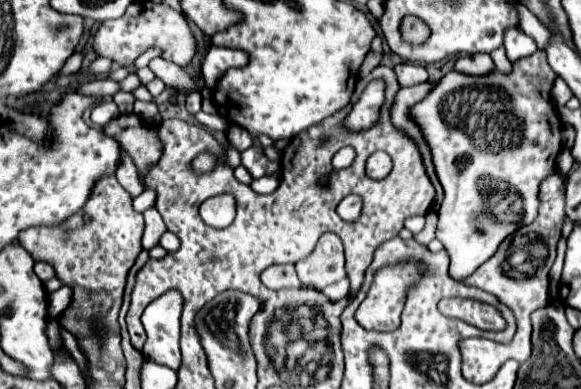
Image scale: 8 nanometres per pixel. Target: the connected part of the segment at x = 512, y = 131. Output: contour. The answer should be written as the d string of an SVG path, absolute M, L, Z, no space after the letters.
M536 51L530 59L514 63L510 75L494 71L484 77L466 77L458 75L458 71L450 71L430 89L426 99L410 107L410 117L420 127L422 137L430 147L436 177L444 187L436 239L444 243L450 255L450 277L454 281L470 277L496 253L498 245L508 235L522 227L522 223L532 223L538 215L538 187L544 177L556 171L556 157L562 149L560 119L550 99L554 79L556 73L548 67L546 53Z

